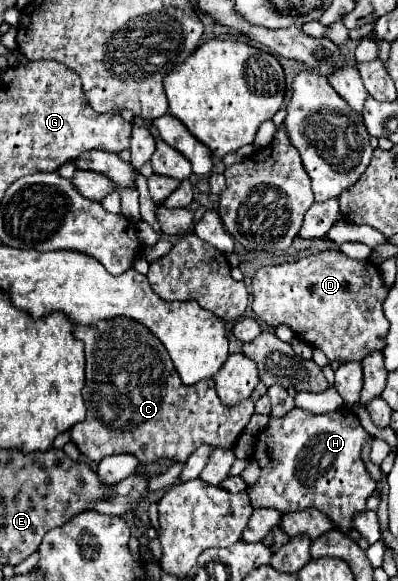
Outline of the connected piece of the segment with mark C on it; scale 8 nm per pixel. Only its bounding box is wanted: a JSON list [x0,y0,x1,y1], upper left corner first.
[71,319,255,463]

